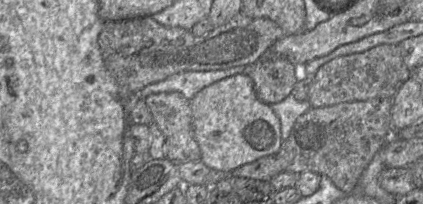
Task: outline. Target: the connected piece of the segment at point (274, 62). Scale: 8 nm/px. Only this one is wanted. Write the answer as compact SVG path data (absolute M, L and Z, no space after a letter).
M262 56L261 62L251 66L250 77L257 98L268 105L279 103L289 96L297 82L296 66L280 56Z

